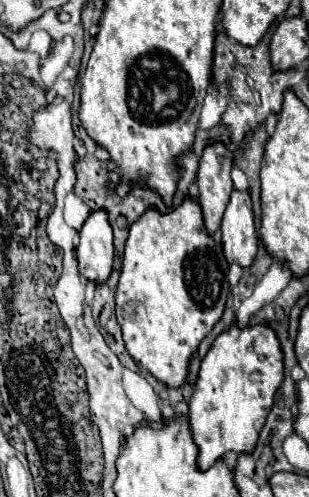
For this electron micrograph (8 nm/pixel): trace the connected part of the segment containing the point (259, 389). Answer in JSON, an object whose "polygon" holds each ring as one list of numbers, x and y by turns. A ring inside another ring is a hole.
{"polygon":[[265,321,245,327,231,323,231,327,213,341,201,361,199,377,189,399,189,423,193,441,199,447,199,469,209,469,227,451,249,453,255,447,281,383,283,351,271,323]]}

